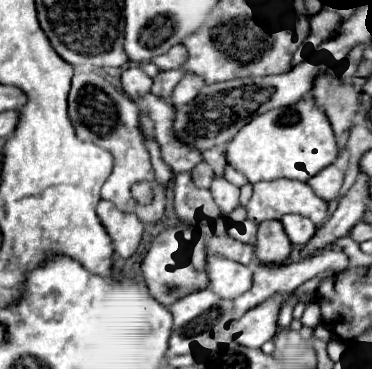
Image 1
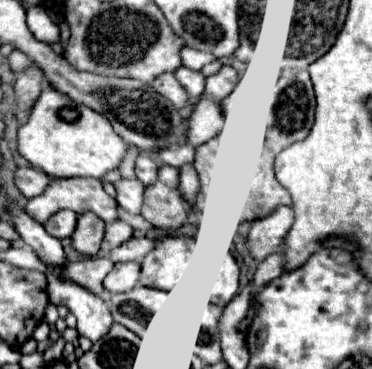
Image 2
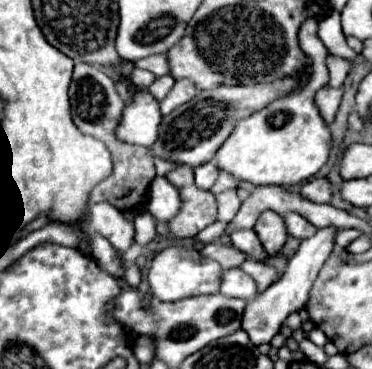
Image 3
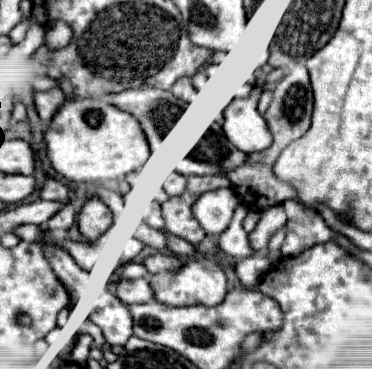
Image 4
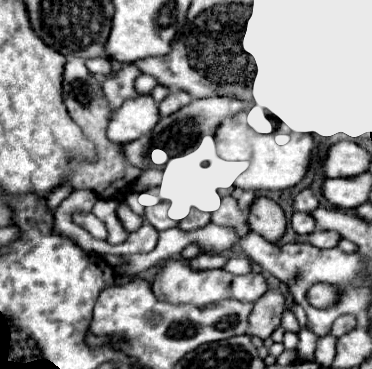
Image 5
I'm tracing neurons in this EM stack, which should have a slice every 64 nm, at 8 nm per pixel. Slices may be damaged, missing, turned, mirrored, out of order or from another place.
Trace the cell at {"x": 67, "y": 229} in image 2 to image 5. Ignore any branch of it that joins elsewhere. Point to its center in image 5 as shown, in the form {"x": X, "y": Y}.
{"x": 303, "y": 224}

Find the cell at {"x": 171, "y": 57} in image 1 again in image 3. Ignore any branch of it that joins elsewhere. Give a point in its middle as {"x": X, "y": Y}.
{"x": 159, "y": 64}

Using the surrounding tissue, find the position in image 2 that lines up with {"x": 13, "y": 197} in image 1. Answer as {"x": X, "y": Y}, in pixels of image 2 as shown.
{"x": 371, "y": 201}

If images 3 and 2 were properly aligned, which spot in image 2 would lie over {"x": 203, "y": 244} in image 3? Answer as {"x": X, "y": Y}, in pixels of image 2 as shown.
{"x": 156, "y": 241}

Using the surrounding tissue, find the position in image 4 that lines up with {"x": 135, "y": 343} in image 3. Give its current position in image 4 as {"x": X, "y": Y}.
{"x": 242, "y": 347}

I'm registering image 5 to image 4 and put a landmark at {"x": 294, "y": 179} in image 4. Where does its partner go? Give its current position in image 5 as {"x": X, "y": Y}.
{"x": 86, "y": 173}

